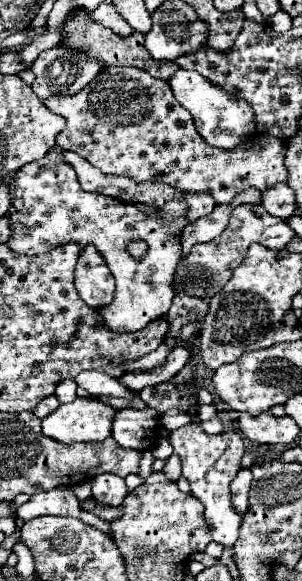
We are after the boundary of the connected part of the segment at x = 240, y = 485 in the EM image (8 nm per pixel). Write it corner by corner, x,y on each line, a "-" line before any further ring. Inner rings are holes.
239,469
237,477
231,481
231,493
233,493
233,505
239,513
247,511
247,493
251,487
251,469

